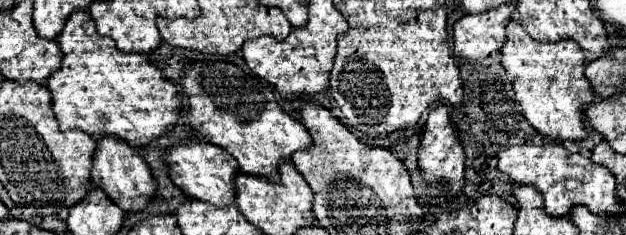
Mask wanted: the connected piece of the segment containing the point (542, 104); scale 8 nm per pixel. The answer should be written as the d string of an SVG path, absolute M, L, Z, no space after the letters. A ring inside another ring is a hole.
M510 19L500 59L502 67L512 77L516 101L522 105L524 117L538 133L558 141L576 141L588 135L582 119L582 105L594 99L594 91L584 77L584 51L576 41L562 39L556 43L542 43L532 39L520 21Z

